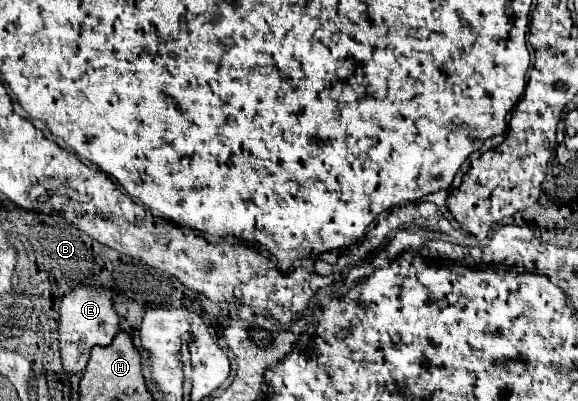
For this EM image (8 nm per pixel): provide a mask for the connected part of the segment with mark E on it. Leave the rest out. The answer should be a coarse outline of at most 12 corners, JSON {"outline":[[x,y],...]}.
{"outline":[[77,286],[61,302],[59,346],[69,374],[119,332],[111,292]]}

